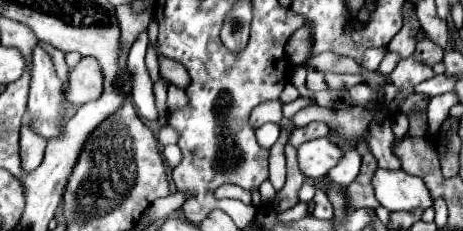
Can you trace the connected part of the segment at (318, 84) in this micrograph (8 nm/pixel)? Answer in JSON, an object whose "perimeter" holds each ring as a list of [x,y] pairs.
{"perimeter":[[[309,71],[309,73],[307,73],[307,89],[311,89],[311,91],[329,89],[321,71]]]}

